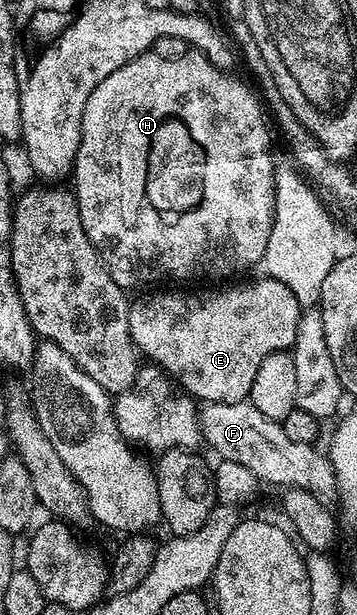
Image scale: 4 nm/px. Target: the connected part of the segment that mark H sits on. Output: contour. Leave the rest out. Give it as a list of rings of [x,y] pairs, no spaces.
[[[196,49],[186,50],[184,53],[167,55],[153,55],[154,53],[146,53],[135,57],[131,61],[127,61],[127,65],[123,65],[119,69],[115,69],[115,73],[111,73],[111,77],[103,77],[103,81],[99,81],[99,85],[95,85],[95,89],[91,93],[91,97],[87,97],[87,103],[83,109],[83,117],[81,118],[81,141],[79,149],[76,153],[76,161],[74,163],[73,178],[75,177],[75,185],[73,192],[77,199],[77,208],[80,213],[80,224],[83,225],[84,232],[87,233],[88,239],[100,254],[106,264],[108,276],[117,286],[125,289],[135,289],[137,287],[145,287],[147,285],[160,286],[163,281],[177,281],[179,279],[191,279],[199,277],[204,272],[209,279],[221,279],[235,275],[251,266],[253,268],[260,264],[262,255],[266,251],[268,241],[270,241],[271,224],[275,218],[275,170],[276,164],[273,163],[273,155],[269,152],[269,127],[265,124],[265,115],[261,112],[262,100],[255,94],[254,88],[249,88],[247,84],[240,83],[233,75],[228,75],[228,70],[216,67],[207,56],[202,55]]]

